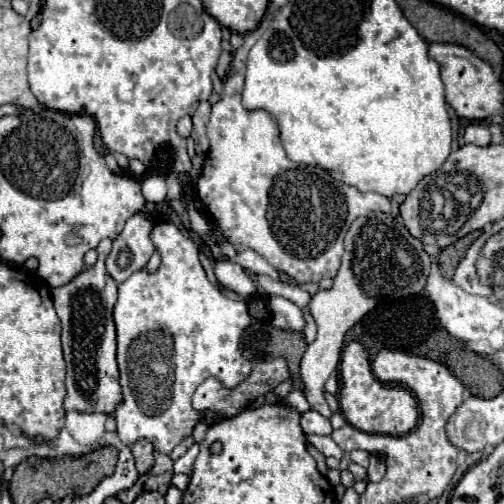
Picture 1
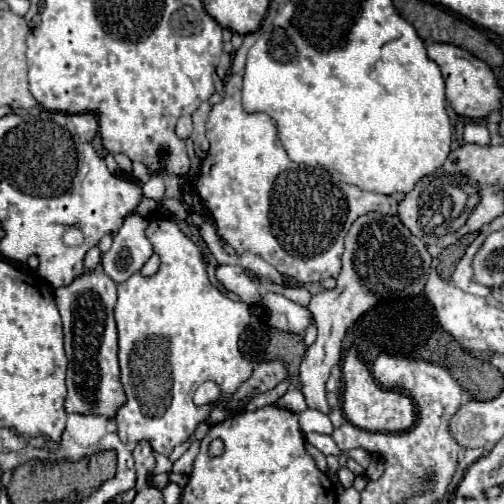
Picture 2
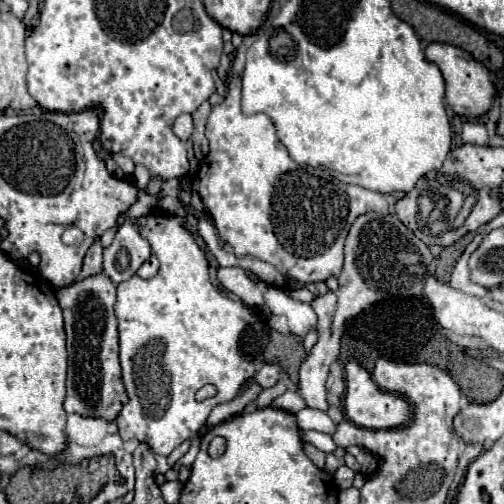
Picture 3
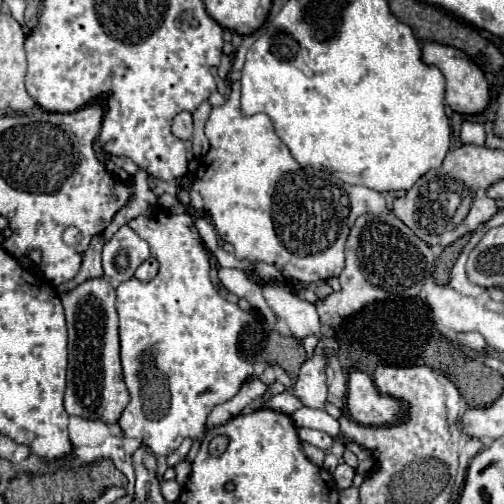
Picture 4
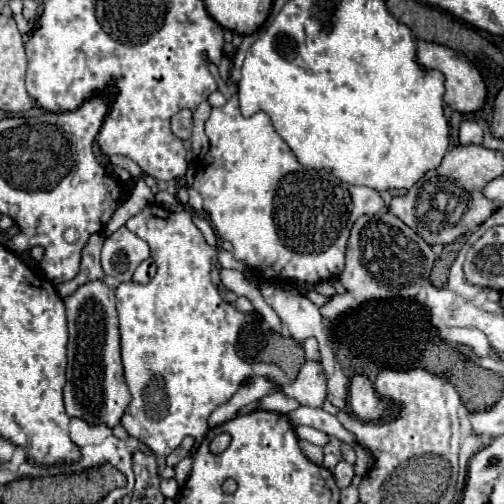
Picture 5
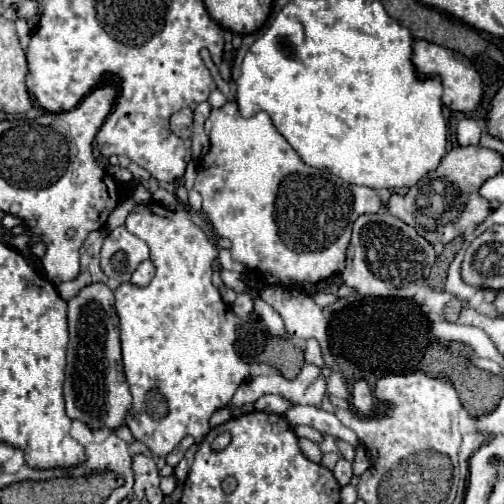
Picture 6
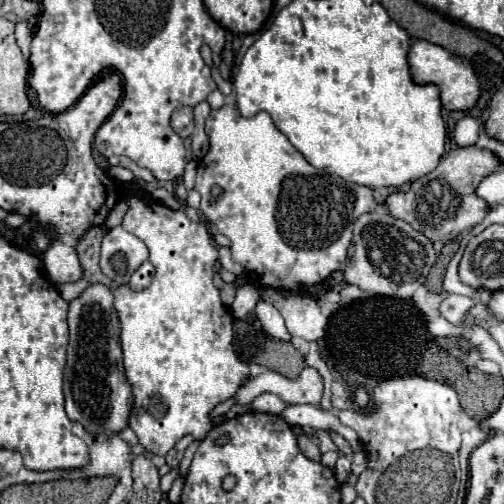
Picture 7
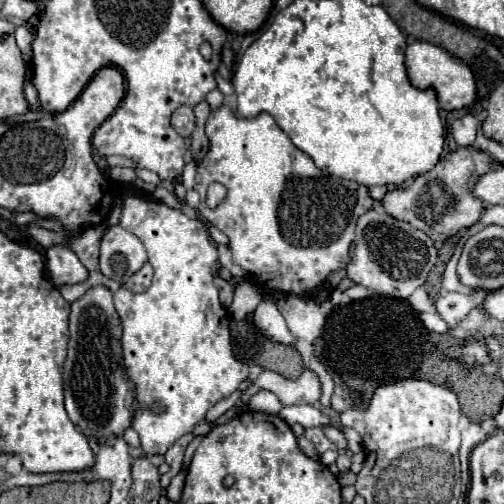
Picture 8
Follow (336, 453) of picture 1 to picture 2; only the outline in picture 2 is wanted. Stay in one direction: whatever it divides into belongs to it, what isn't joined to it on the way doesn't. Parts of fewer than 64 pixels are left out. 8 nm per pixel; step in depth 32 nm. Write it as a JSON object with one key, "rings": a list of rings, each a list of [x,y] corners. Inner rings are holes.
{"rings":[[[308,432],[308,434],[304,434],[304,440],[306,442],[310,442],[310,444],[314,444],[320,452],[324,452],[326,456],[330,456],[330,454],[336,454],[338,452],[338,448],[332,444],[332,438],[330,436],[326,436],[326,434],[318,434],[318,432]]]}

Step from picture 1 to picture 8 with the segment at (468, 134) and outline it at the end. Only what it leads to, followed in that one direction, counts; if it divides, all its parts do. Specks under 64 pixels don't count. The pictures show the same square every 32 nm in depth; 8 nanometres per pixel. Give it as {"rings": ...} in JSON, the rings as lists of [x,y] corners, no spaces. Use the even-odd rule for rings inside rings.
{"rings":[[[464,114],[462,118],[456,118],[452,122],[452,136],[458,146],[468,146],[476,138],[478,120],[472,114]]]}

